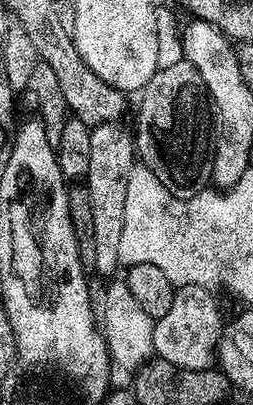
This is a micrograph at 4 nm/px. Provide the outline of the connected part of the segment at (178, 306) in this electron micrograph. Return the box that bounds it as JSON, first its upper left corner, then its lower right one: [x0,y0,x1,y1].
[152,285,221,371]

